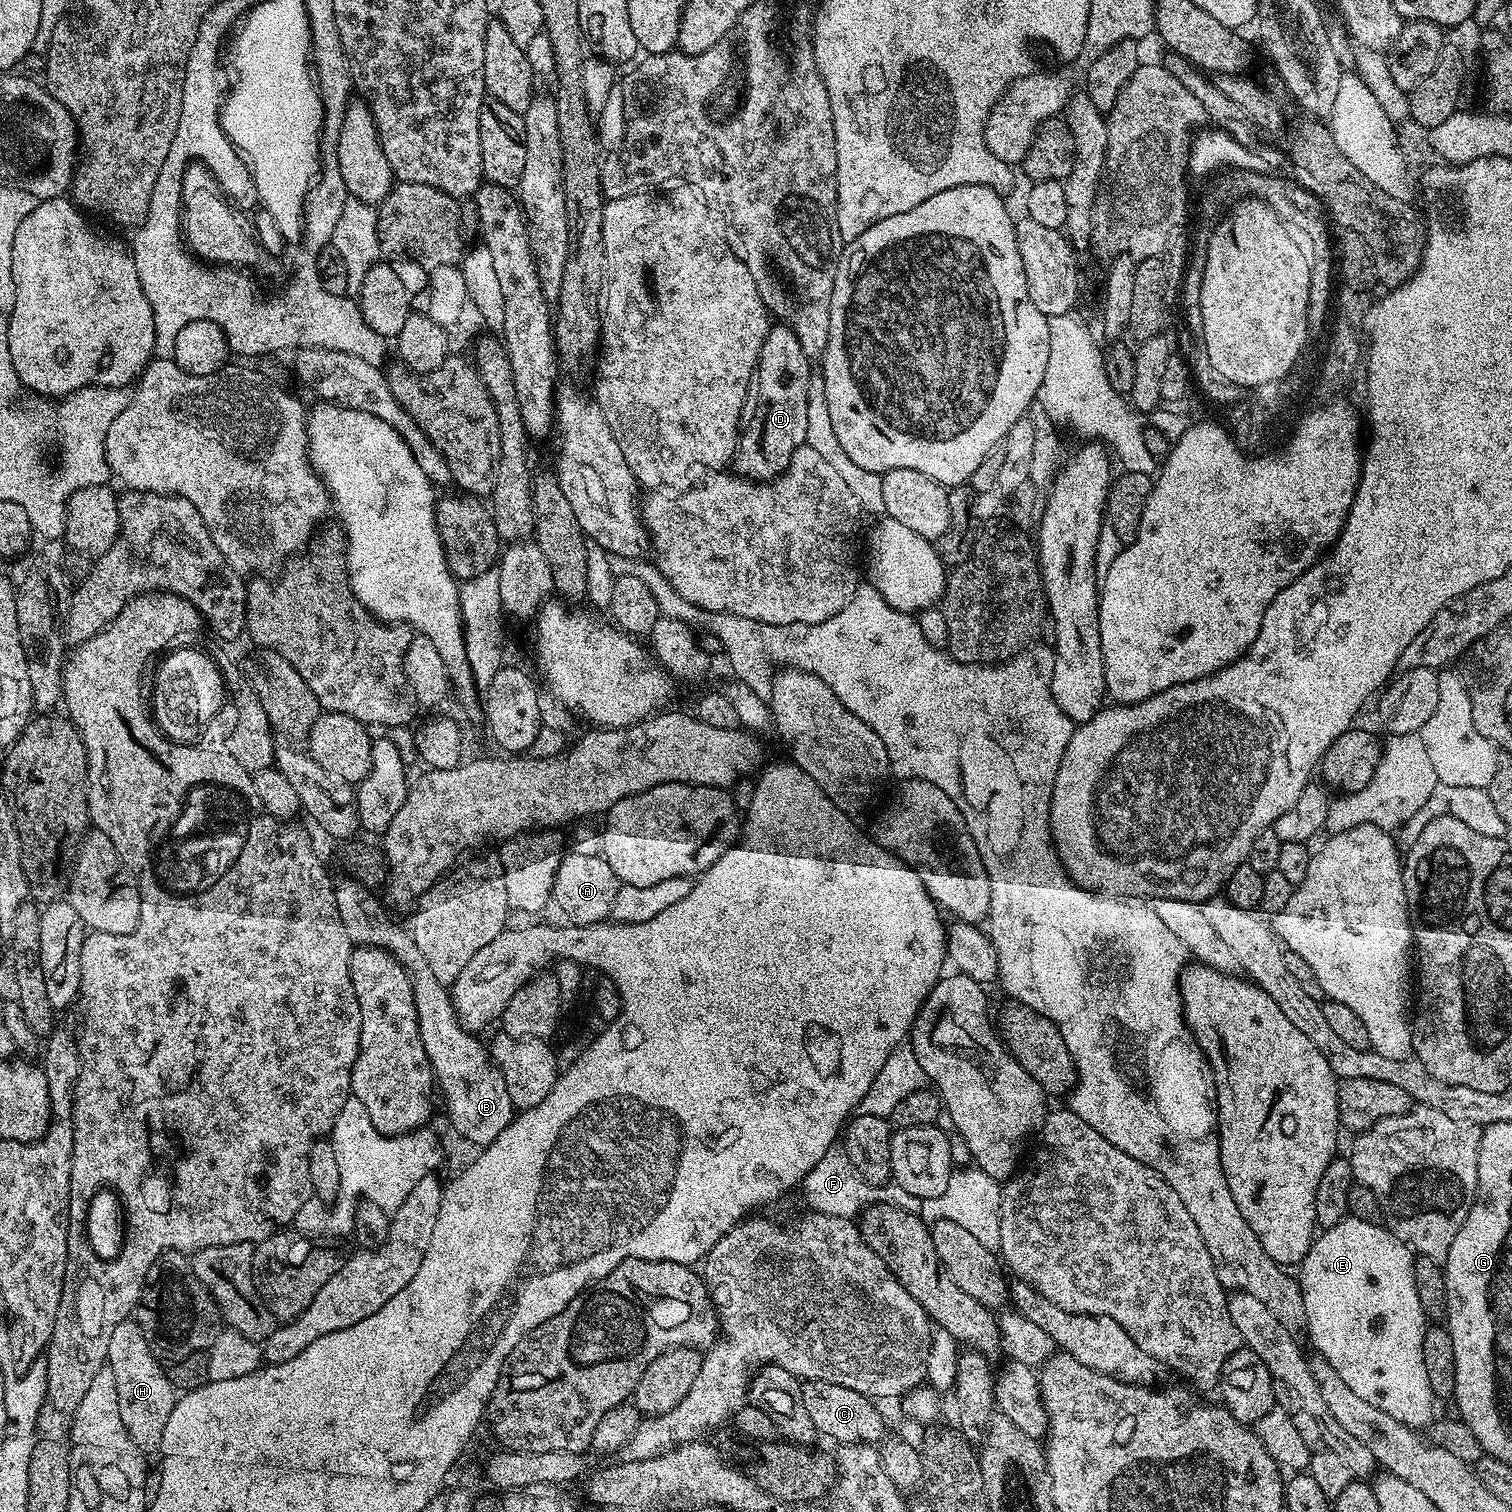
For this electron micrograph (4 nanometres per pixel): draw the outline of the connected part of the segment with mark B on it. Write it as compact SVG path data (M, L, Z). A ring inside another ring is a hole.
M351 878L337 879L334 887L336 889L336 901L338 902L338 914L342 914L342 926L346 926L346 934L351 938L353 945L360 946L370 942L373 948L385 948L393 958L397 960L408 972L412 979L412 990L414 992L414 1010L416 1011L416 1022L418 1034L422 1038L422 1046L426 1050L426 1058L431 1066L435 1079L438 1081L438 1090L444 1094L444 1104L448 1107L448 1120L456 1132L461 1132L470 1143L475 1146L487 1146L510 1126L514 1119L514 1107L506 1090L506 1081L492 1061L492 1055L486 1047L485 1041L480 1041L473 1033L467 1032L456 1021L456 1012L452 1009L452 997L444 980L434 978L430 966L426 966L426 958L418 950L411 931L400 924L395 924L388 917L389 909L375 896L376 892L366 884L359 884Z

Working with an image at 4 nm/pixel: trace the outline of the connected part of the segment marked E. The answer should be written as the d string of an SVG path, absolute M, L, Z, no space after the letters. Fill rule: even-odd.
M1346 1218L1332 1228L1323 1229L1312 1241L1306 1258L1298 1266L1298 1272L1300 1272L1298 1279L1300 1293L1304 1299L1304 1320L1306 1325L1308 1324L1309 1334L1312 1335L1315 1351L1323 1356L1326 1362L1330 1362L1330 1366L1334 1366L1334 1370L1338 1370L1338 1378L1342 1378L1342 1382L1346 1382L1346 1386L1350 1386L1350 1390L1354 1390L1354 1394L1358 1394L1358 1398L1370 1402L1370 1406L1378 1406L1378 1410L1390 1414L1390 1418L1398 1418L1398 1422L1402 1422L1407 1428L1423 1430L1424 1427L1427 1429L1433 1423L1434 1397L1430 1390L1430 1382L1426 1378L1426 1362L1422 1362L1422 1338L1426 1321L1424 1321L1424 1304L1420 1301L1420 1288L1416 1285L1416 1268L1412 1265L1412 1260L1414 1261L1412 1249L1403 1244L1383 1223L1371 1224Z

